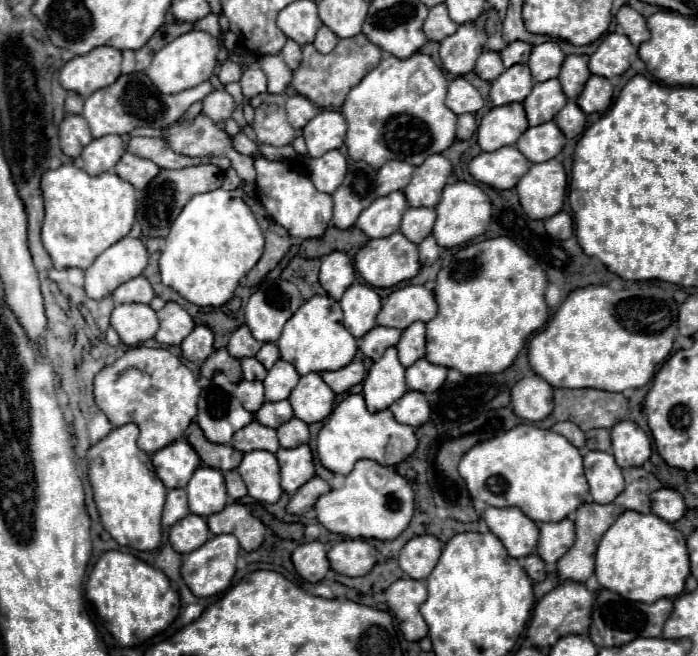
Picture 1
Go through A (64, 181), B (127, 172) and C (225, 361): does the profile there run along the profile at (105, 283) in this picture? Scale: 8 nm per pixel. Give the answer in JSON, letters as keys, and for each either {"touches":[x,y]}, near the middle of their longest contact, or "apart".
{"A":{"touches":[107,248]},"B":"apart","C":"apart"}

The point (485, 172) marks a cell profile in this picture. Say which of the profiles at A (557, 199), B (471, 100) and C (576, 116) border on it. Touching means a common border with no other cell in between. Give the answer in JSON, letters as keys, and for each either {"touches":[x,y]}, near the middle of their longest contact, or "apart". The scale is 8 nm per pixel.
{"A":{"touches":[523,175]},"B":"apart","C":"apart"}

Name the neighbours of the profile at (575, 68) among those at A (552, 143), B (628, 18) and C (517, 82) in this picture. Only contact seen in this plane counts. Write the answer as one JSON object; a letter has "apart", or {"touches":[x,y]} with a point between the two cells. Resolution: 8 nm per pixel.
{"A":"apart","B":"apart","C":"apart"}

